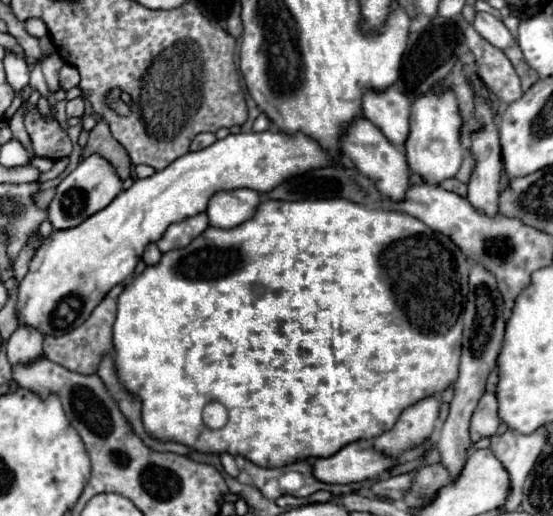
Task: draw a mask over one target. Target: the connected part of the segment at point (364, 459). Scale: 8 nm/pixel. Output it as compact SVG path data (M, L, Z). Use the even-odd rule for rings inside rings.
M361 439L345 445L331 457L313 461L313 477L331 485L357 483L385 475L395 461L377 453L369 441Z

